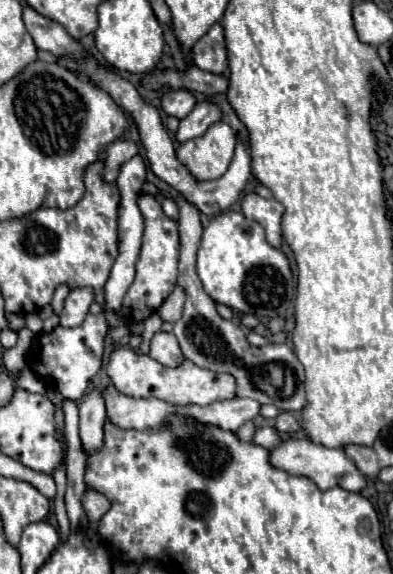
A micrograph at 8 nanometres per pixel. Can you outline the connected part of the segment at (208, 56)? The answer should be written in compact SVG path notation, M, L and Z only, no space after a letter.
M213 24L209 32L191 48L193 50L193 62L213 74L223 74L227 66L227 50L225 50L225 36L223 28L219 24Z

